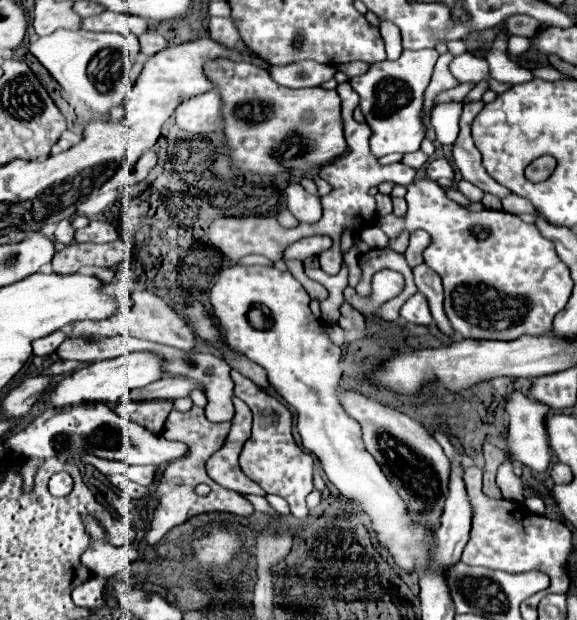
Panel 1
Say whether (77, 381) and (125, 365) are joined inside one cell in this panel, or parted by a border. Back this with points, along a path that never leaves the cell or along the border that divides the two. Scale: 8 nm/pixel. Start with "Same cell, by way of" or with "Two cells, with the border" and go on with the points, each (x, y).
Same cell, by way of (114, 377)

